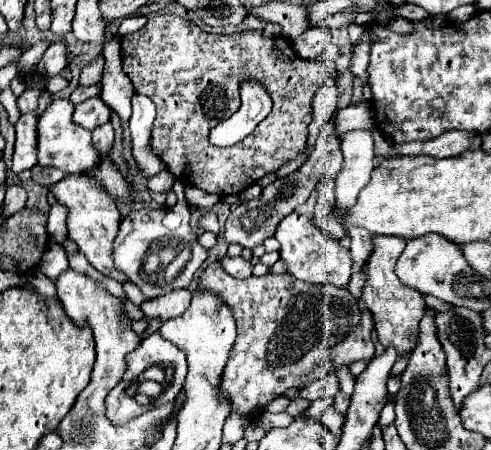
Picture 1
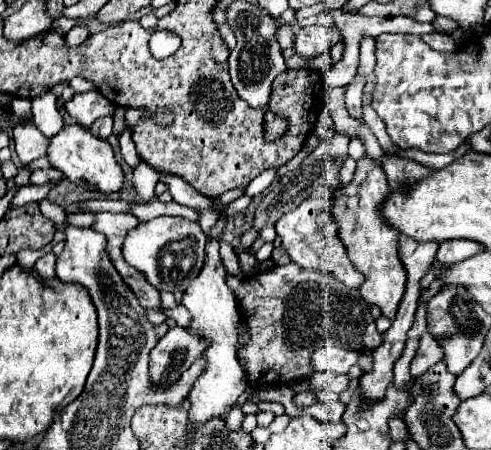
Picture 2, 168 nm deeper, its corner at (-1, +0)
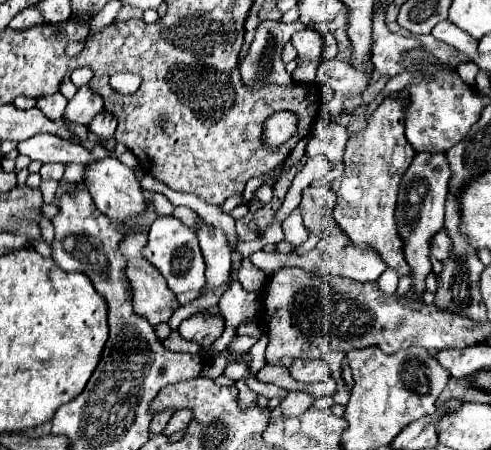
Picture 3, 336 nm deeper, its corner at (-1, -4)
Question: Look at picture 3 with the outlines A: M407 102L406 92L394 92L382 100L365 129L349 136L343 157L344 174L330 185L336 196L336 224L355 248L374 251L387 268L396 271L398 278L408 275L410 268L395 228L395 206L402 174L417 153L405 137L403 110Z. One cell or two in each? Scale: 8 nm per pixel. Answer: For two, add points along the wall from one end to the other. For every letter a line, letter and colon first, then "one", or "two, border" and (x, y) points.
A: one

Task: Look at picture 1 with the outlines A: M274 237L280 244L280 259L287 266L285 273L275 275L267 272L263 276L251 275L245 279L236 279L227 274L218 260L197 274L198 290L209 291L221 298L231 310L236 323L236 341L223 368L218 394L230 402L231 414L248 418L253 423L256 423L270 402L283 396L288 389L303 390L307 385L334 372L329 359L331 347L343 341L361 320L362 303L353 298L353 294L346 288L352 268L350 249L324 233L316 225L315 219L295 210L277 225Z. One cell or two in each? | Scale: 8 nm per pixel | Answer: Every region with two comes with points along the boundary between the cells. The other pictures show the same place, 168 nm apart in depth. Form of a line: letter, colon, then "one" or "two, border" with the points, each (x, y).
A: two, border (287, 272), (312, 284), (332, 284), (345, 288)

